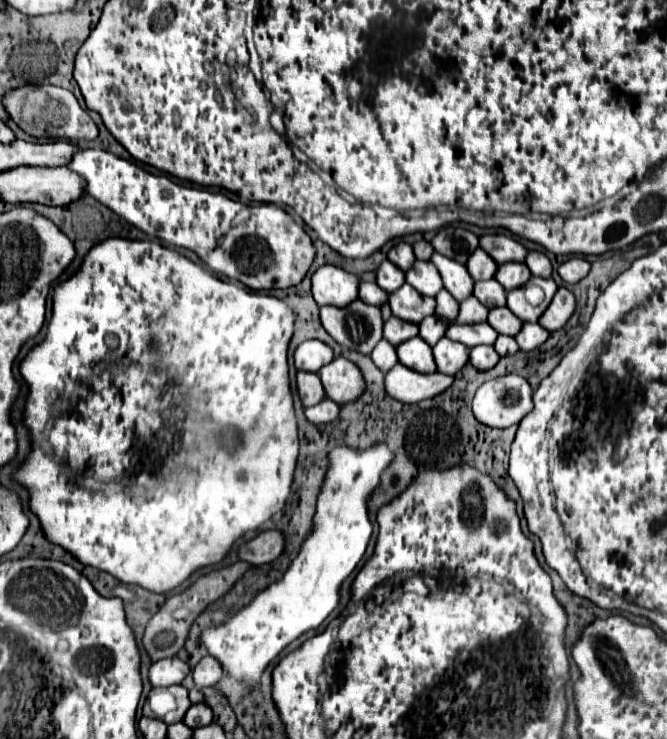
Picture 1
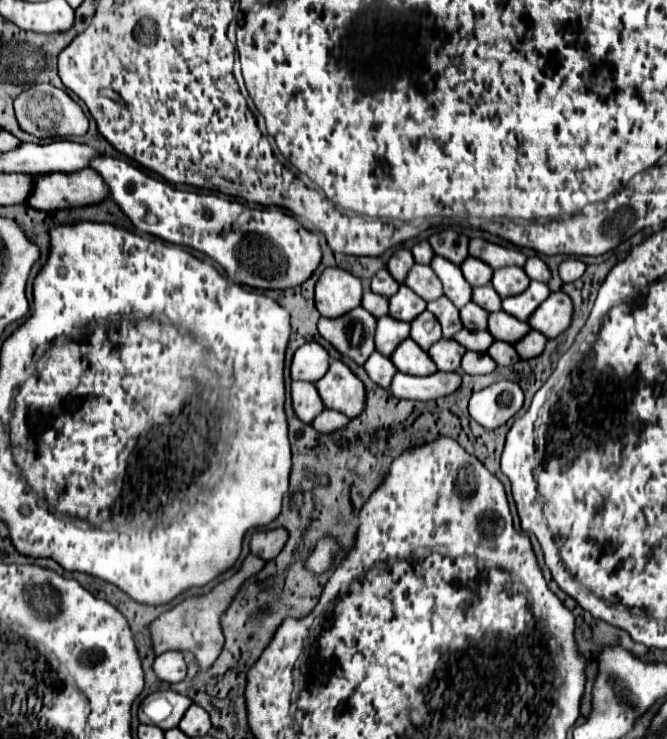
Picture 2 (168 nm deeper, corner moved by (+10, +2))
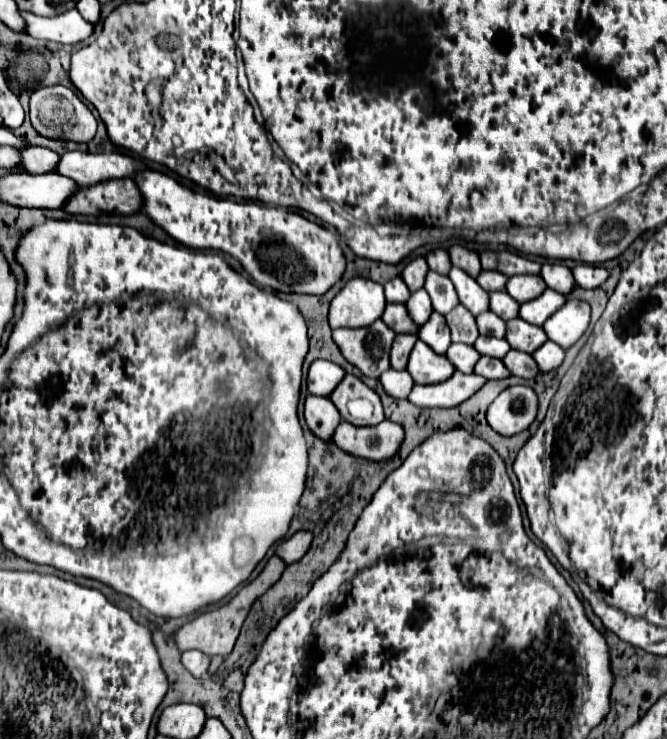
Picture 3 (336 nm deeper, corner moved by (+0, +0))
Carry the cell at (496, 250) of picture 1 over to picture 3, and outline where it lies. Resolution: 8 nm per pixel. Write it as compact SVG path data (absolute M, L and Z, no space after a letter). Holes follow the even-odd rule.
M483 251L481 267L487 271L499 271L507 277L521 275L521 273L539 275L539 271L541 271L541 263L525 259L525 257L509 253L509 251Z

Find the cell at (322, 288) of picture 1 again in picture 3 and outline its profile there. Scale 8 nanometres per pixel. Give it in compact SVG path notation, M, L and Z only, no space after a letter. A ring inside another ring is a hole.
M351 279L331 301L329 325L331 329L367 327L385 311L383 285L369 279Z

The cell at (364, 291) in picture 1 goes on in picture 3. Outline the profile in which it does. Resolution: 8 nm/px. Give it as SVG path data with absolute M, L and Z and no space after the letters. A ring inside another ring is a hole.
M387 305L385 311L383 311L383 317L387 327L391 327L395 333L413 333L417 335L419 333L419 325L415 325L415 321L409 317L405 305Z

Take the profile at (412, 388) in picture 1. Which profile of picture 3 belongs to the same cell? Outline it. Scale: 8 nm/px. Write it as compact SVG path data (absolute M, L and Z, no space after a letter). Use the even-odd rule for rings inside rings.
M455 371L447 381L437 385L415 385L409 401L419 407L457 407L459 403L467 401L471 395L475 395L487 379L481 375L465 375L461 371Z

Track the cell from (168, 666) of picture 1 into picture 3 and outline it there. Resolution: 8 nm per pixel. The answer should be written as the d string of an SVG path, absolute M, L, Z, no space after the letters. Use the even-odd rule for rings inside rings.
M185 651L183 657L181 657L181 661L191 671L193 677L205 675L207 669L209 669L209 663L211 663L209 655L203 655L201 651Z

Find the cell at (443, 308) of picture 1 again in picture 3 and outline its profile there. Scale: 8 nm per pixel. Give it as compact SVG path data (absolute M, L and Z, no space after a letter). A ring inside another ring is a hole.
M457 305L453 311L449 311L449 313L445 315L445 319L447 319L447 325L449 325L449 329L451 329L451 339L453 339L453 343L473 345L475 339L479 337L475 317L473 317L463 305Z

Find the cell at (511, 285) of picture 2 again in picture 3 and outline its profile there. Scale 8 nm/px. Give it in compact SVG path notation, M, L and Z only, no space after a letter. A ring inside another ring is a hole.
M515 275L507 281L505 289L515 301L527 303L531 299L537 299L547 289L547 285L539 275Z

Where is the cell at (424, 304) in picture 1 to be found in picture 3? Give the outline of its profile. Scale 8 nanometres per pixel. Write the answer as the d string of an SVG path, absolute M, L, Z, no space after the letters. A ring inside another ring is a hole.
M419 289L409 297L407 311L411 313L411 317L415 319L417 325L423 325L429 319L429 315L433 313L433 307L431 307L431 299L425 289Z

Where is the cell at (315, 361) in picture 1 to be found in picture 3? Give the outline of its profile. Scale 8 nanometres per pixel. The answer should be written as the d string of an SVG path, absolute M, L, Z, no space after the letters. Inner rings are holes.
M317 359L313 361L311 369L309 369L309 377L307 377L307 389L311 395L319 395L319 397L329 397L331 391L335 391L337 383L345 377L345 371L325 359Z

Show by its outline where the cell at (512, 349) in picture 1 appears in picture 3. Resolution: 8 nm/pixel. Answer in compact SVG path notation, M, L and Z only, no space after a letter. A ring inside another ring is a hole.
M511 349L505 355L503 363L511 371L511 375L517 375L517 377L523 377L523 379L533 379L539 373L535 359L529 353L521 353L521 351L515 351L515 349Z

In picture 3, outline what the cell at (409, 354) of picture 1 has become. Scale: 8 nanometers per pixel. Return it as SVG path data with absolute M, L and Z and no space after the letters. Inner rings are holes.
M417 341L411 351L407 371L417 385L433 385L449 379L455 373L455 367L451 367L445 355L437 355L423 341Z

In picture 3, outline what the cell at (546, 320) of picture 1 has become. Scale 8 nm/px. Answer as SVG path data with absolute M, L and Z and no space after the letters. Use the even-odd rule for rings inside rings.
M569 299L555 315L551 315L545 321L543 329L551 341L561 345L563 349L569 349L587 331L589 315L591 315L591 309L585 301Z

